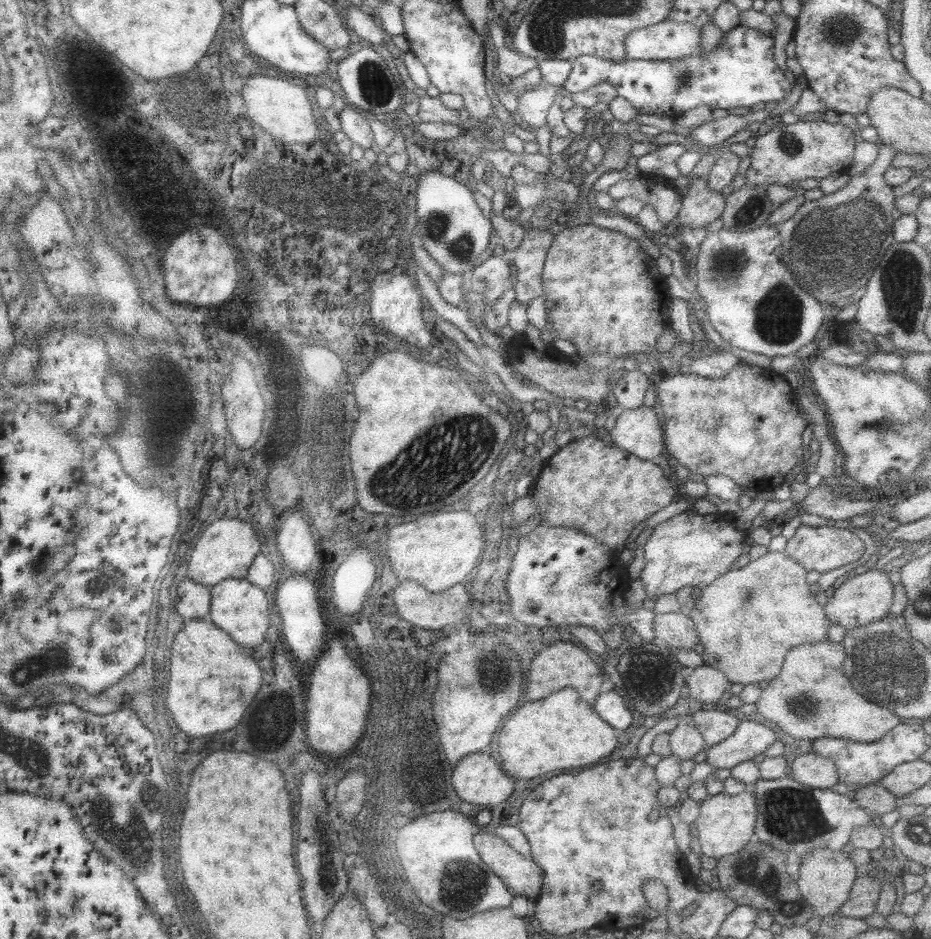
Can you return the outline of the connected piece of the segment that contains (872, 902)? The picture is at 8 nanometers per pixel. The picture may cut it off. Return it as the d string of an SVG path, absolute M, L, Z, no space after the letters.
M866 875L855 878L847 900L839 908L838 914L848 918L865 919L874 912L879 892L881 885L873 877Z

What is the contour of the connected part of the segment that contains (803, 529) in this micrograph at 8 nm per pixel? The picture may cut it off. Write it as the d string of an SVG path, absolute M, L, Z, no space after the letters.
M800 525L795 533L786 540L783 552L787 558L800 564L806 571L815 570L821 574L855 562L864 552L864 544L847 529Z

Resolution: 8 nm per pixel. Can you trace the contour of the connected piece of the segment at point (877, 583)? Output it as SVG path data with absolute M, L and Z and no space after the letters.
M867 569L858 575L847 578L837 588L830 590L822 609L830 625L837 624L845 630L865 626L888 614L891 604L891 589L892 585L887 572L881 569Z

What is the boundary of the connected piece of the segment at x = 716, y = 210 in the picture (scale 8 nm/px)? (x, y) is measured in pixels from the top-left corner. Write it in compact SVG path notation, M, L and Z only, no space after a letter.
M705 178L691 180L687 195L682 196L677 218L679 225L701 228L720 218L724 209L724 198L720 193L707 188Z

